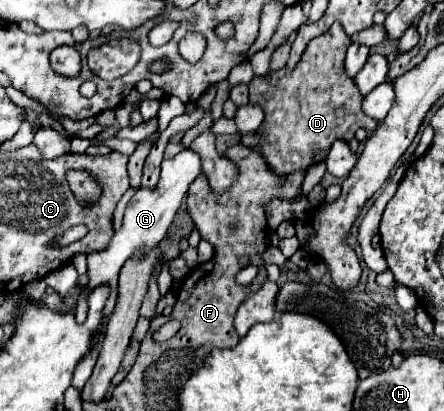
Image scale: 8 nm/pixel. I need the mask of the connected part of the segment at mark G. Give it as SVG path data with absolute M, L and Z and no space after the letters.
M179 152L175 158L171 160L163 160L161 164L161 180L159 184L153 188L153 190L147 190L147 188L139 188L133 198L127 202L127 208L125 208L125 216L123 216L123 224L119 230L113 232L111 240L109 240L109 246L105 250L99 250L99 252L91 252L87 256L87 276L89 276L89 282L85 286L85 292L89 294L89 290L93 288L99 288L99 286L109 286L111 292L109 292L109 298L105 302L105 310L103 310L103 320L101 320L101 328L97 330L97 334L93 334L93 342L91 342L91 348L89 352L79 360L77 368L75 368L75 374L73 374L73 380L71 380L71 386L77 388L79 392L83 390L85 382L89 380L93 368L95 368L95 362L97 362L97 356L99 356L99 338L103 336L105 328L107 328L107 322L109 322L109 316L113 314L115 310L115 304L117 304L117 284L119 284L119 272L123 268L123 264L131 258L135 258L137 254L139 256L145 256L147 252L151 252L155 246L159 246L159 242L165 238L185 194L187 194L187 188L189 184L193 182L195 176L201 174L201 160L195 152Z

